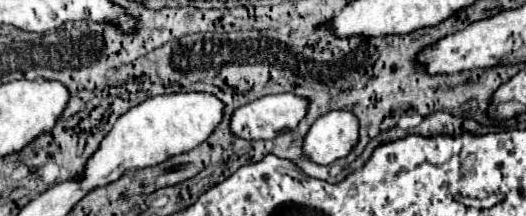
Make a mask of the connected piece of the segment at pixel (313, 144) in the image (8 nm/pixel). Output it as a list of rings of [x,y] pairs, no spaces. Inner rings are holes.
[[[348,109],[328,111],[326,115],[318,117],[306,134],[303,143],[305,157],[308,157],[314,163],[318,163],[318,165],[330,165],[336,159],[344,159],[356,147],[356,143],[360,141],[358,127],[360,127],[360,121],[352,111],[348,111]]]

